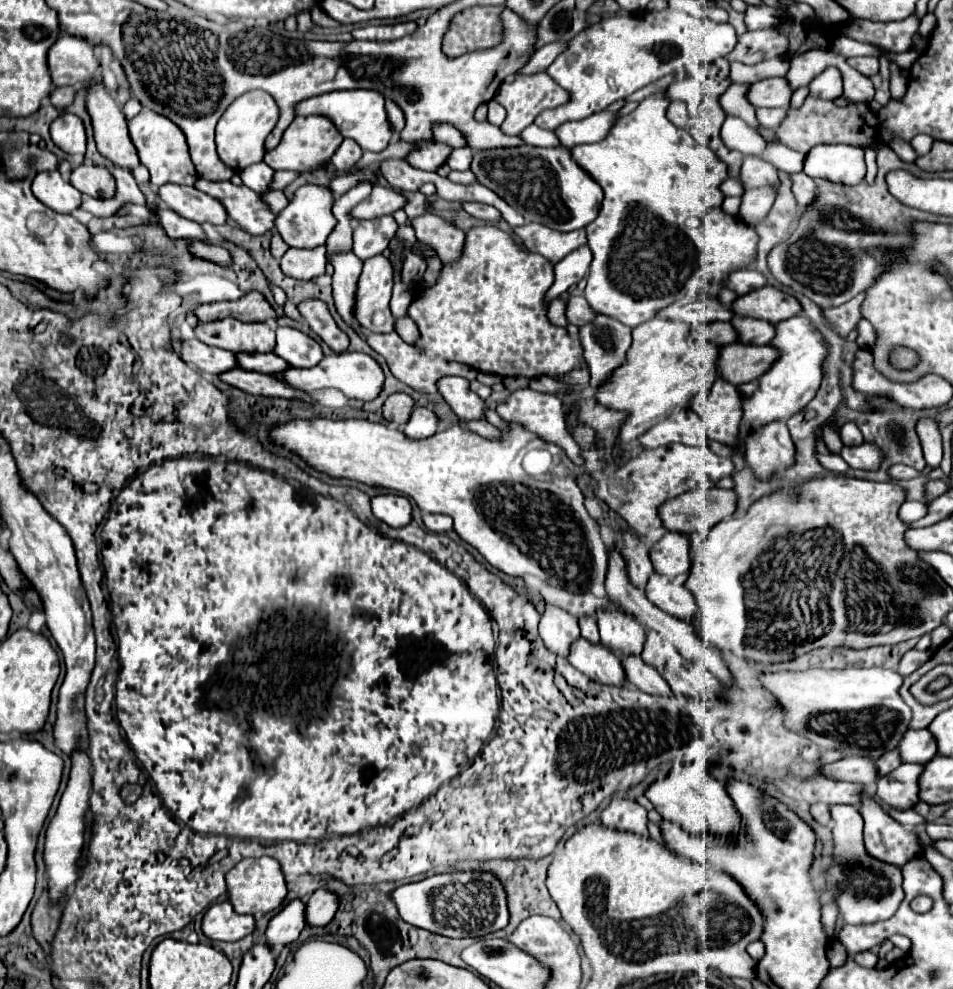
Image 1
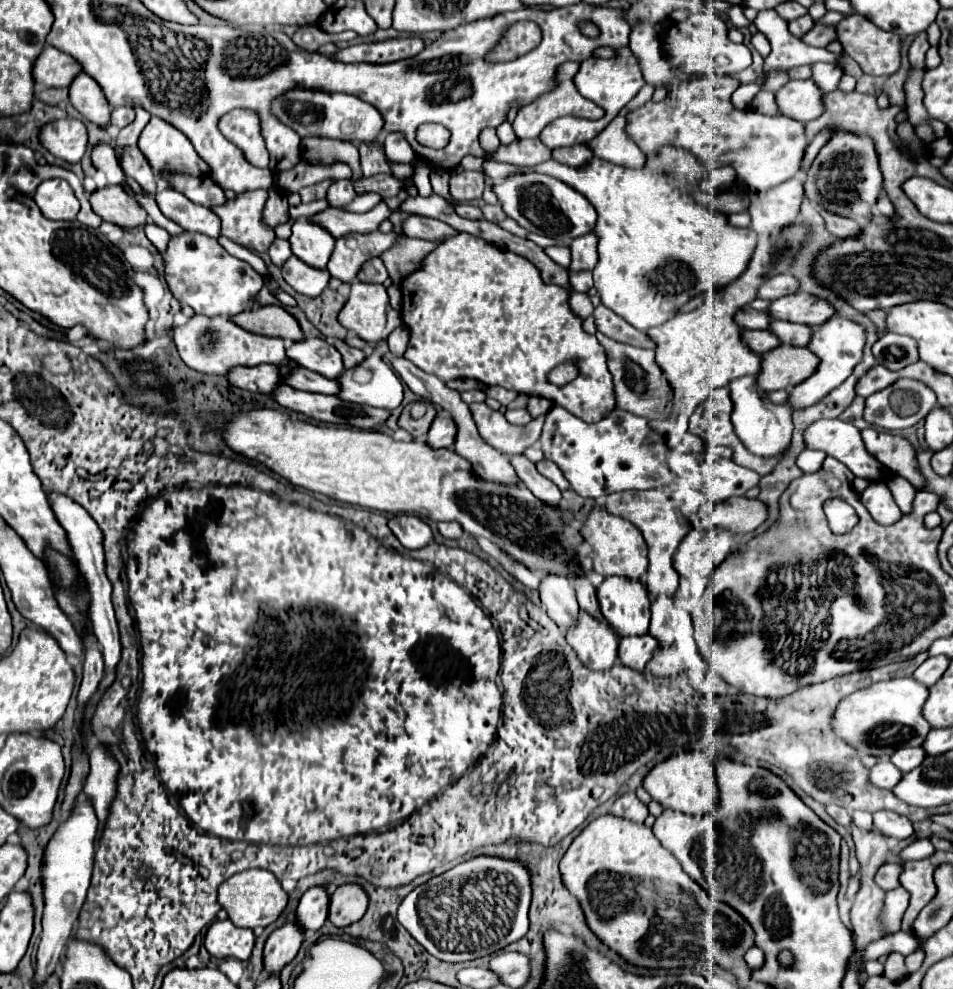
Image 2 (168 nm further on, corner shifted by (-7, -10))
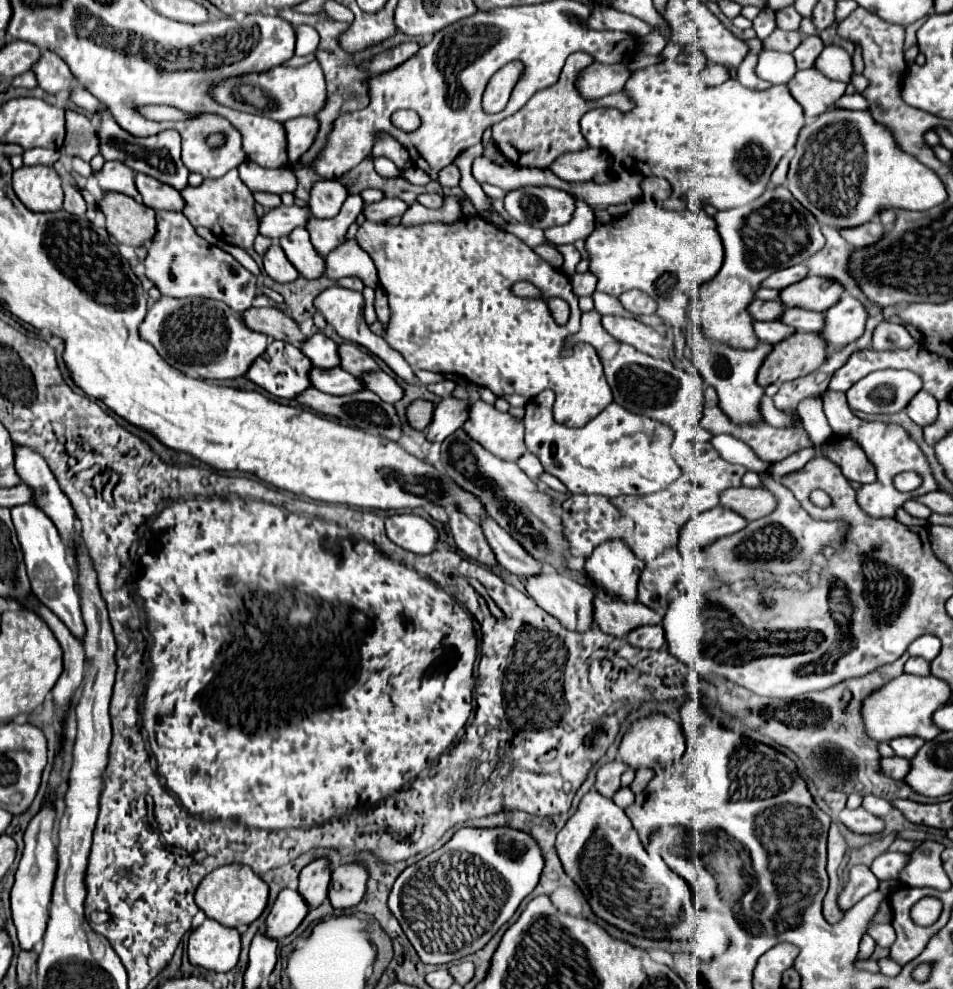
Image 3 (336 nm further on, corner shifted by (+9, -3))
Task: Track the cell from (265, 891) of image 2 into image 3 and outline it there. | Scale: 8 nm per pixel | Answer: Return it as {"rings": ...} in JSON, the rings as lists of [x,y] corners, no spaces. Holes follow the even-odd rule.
{"rings":[[[224,865],[208,873],[196,889],[196,905],[206,913],[208,919],[218,921],[224,927],[240,927],[256,921],[268,899],[268,885],[246,865]]]}

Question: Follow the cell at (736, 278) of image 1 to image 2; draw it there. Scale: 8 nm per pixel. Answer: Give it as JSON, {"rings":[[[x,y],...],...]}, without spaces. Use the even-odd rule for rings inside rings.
{"rings":[[[778,274],[778,276],[772,276],[760,284],[758,298],[772,302],[780,296],[788,296],[788,294],[796,292],[796,288],[798,288],[798,282],[790,274]]]}

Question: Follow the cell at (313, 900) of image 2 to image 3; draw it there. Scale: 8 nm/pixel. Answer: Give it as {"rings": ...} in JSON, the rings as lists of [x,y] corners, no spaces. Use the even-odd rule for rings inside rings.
{"rings":[[[326,857],[314,859],[310,865],[302,869],[298,891],[304,893],[304,899],[310,907],[318,907],[328,897],[330,873],[330,861]]]}

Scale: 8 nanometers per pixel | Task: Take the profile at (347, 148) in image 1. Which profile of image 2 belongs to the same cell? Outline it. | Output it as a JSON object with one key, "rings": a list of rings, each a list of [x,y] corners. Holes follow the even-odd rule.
{"rings":[[[336,180],[330,190],[328,190],[328,202],[332,208],[340,208],[340,206],[346,206],[348,202],[352,202],[352,198],[356,196],[354,192],[354,186],[352,186],[352,180]]]}

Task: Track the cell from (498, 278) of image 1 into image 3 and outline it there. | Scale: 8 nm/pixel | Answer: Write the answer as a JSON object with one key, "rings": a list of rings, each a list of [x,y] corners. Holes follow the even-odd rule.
{"rings":[[[474,215],[462,217],[450,225],[388,225],[364,221],[356,233],[356,241],[372,257],[380,285],[388,295],[392,317],[386,327],[386,341],[404,355],[412,369],[454,373],[474,385],[488,387],[498,397],[516,393],[534,399],[540,391],[552,389],[556,393],[554,419],[566,427],[582,427],[612,401],[612,391],[606,383],[596,349],[588,343],[566,347],[568,335],[580,331],[582,315],[578,295],[572,291],[568,275],[548,265],[516,235]],[[518,281],[530,281],[538,287],[540,297],[516,297],[512,285]],[[550,297],[560,297],[570,305],[570,319],[566,325],[554,321],[548,309]]]}

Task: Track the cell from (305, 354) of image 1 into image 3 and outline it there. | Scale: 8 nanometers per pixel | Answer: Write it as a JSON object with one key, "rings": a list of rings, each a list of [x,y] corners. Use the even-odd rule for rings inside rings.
{"rings":[[[314,333],[312,337],[308,337],[300,349],[304,349],[304,353],[312,359],[312,363],[316,367],[330,369],[330,367],[338,367],[340,365],[338,343],[334,343],[332,339],[328,339],[322,333]]]}

